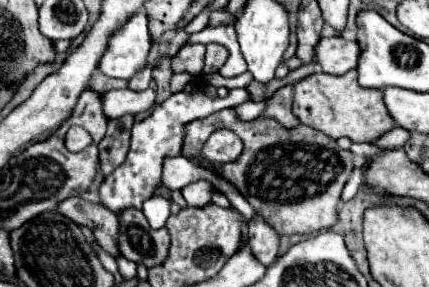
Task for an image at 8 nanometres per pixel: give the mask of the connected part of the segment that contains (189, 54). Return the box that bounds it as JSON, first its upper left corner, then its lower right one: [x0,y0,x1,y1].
[172,44,204,74]

